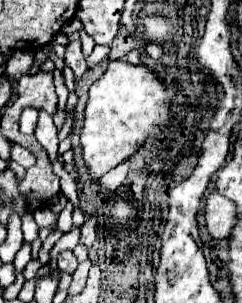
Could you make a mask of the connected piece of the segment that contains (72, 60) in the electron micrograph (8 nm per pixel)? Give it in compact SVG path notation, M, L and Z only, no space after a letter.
M70 43L68 47L66 47L66 53L64 53L64 65L66 67L70 67L72 69L72 73L74 73L74 81L78 81L82 75L84 75L84 71L88 69L86 67L86 61L84 61L84 57L82 57L82 51L80 51L80 43Z

